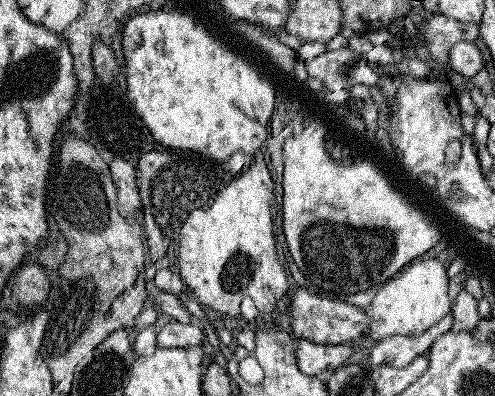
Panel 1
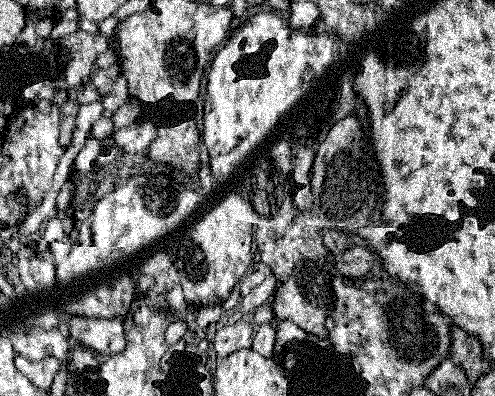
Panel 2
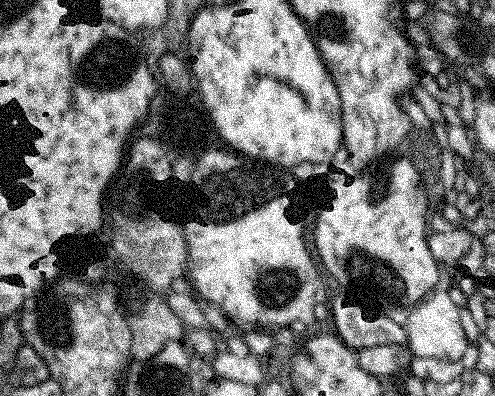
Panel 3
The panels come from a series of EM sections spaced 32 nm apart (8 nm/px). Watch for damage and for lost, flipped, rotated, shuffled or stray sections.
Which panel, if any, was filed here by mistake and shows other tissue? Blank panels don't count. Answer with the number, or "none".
none

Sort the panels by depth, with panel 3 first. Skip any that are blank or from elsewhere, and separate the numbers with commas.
3, 2, 1

